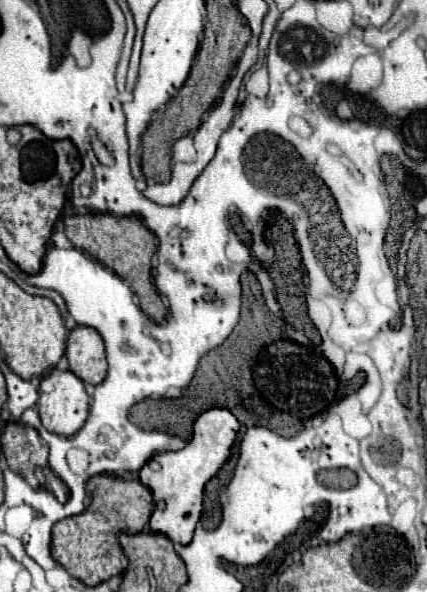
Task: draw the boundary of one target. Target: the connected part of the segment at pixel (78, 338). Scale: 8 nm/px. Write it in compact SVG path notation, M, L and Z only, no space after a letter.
M79 325L69 333L67 351L69 369L85 383L97 385L107 375L107 355L101 335L93 327Z

